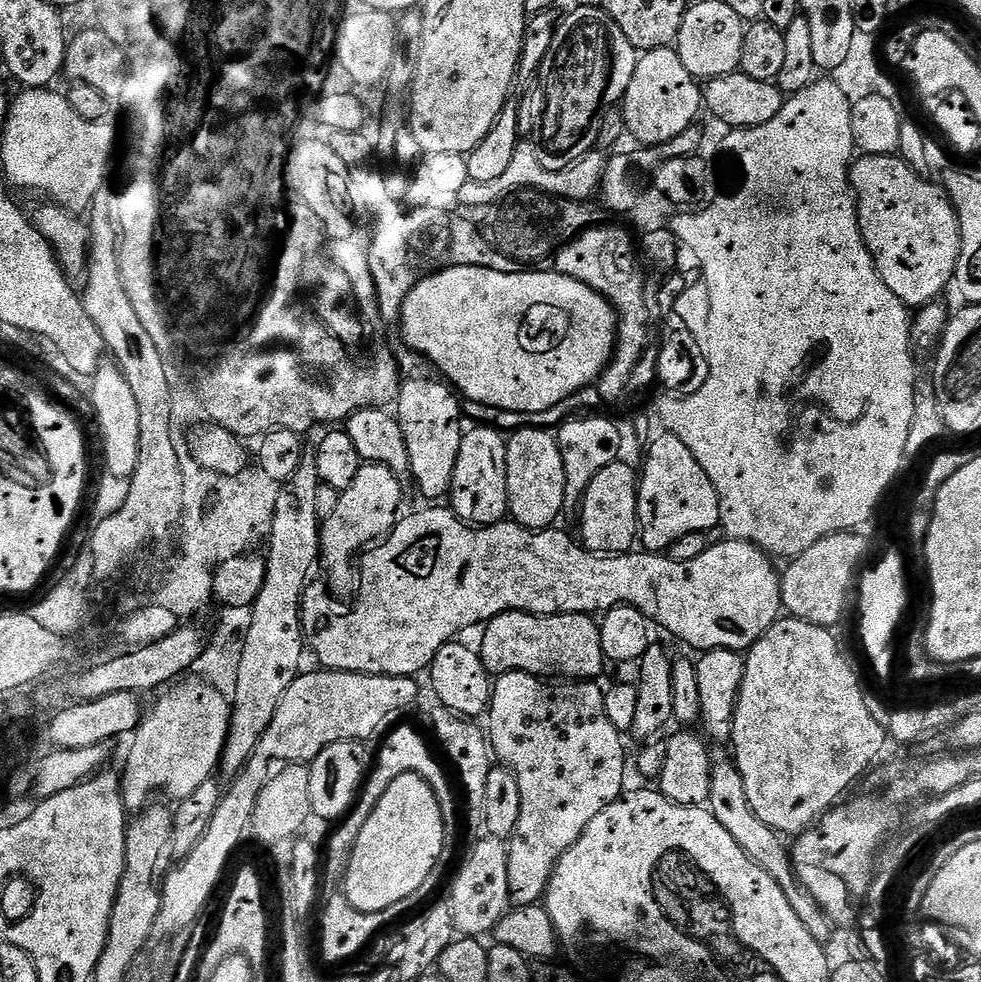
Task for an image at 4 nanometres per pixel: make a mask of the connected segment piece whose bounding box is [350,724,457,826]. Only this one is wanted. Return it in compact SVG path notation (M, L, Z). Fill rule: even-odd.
M400 724L388 737L384 740L384 745L380 748L380 753L375 753L374 763L371 765L370 771L362 785L362 791L359 793L358 799L351 809L350 817L354 822L353 825L359 826L363 824L366 818L370 818L370 814L374 810L374 806L378 806L378 802L382 798L382 794L386 794L386 786L390 786L390 782L394 782L394 778L398 778L407 772L418 774L428 783L434 790L438 798L438 804L442 810L445 825L452 826L456 820L456 792L453 781L450 779L449 773L446 771L445 765L436 761L436 756L432 753L433 745L424 741L424 736L416 728L411 728L408 724Z

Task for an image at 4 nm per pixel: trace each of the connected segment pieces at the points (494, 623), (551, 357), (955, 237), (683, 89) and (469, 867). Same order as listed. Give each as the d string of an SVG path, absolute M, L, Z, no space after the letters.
M504 612L483 625L484 637L478 643L478 651L486 670L493 676L507 672L525 672L541 678L563 678L568 682L577 680L595 681L606 667L600 625L591 615L575 612L561 616L535 616L529 612Z
M478 266L444 268L441 272L434 272L431 276L425 276L424 279L413 285L399 305L398 311L400 311L400 332L404 335L405 342L418 355L425 356L441 372L439 375L465 401L486 408L495 408L504 414L507 412L548 412L551 408L558 407L563 400L570 399L575 392L582 391L587 384L595 385L607 365L611 363L613 352L616 350L618 317L611 301L590 286L584 285L572 277L564 276L557 270L525 270L514 274L502 274L502 270L486 270Z
M861 155L859 159L853 163L850 169L850 179L852 182L852 192L856 196L856 208L860 211L860 229L862 230L862 238L866 242L866 246L870 250L870 254L874 258L874 266L878 270L878 274L882 278L882 282L886 282L886 286L890 286L890 290L894 290L894 294L898 294L898 298L902 303L907 304L909 309L920 310L925 305L933 303L937 299L936 296L944 287L953 283L956 274L956 263L958 262L958 254L960 253L960 227L958 226L958 218L956 212L952 208L952 204L948 201L948 194L944 191L939 183L931 184L928 180L923 180L910 165L904 160L899 160L899 155L891 156L866 156Z
M675 47L655 48L639 57L622 101L623 108L624 124L634 139L641 140L644 146L665 144L697 123L696 115L702 112L702 88L690 70L682 66Z
M483 838L468 852L452 880L452 893L446 896L450 914L454 914L454 926L461 937L484 938L492 933L504 913L510 908L510 866L508 865L508 844L500 838Z

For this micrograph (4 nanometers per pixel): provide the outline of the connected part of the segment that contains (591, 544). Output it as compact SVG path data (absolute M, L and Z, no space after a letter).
M618 459L606 470L598 470L598 475L594 482L584 492L584 499L578 505L580 511L580 536L583 547L590 552L599 552L601 554L623 554L631 552L637 547L638 533L640 531L640 519L638 518L638 472L632 469L630 465L624 464L623 459Z

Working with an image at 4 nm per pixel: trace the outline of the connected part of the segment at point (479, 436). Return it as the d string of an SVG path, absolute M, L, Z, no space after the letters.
M472 426L460 438L458 462L451 474L450 507L467 524L499 524L509 515L506 466L508 441L505 433L496 431L500 430L492 426Z

